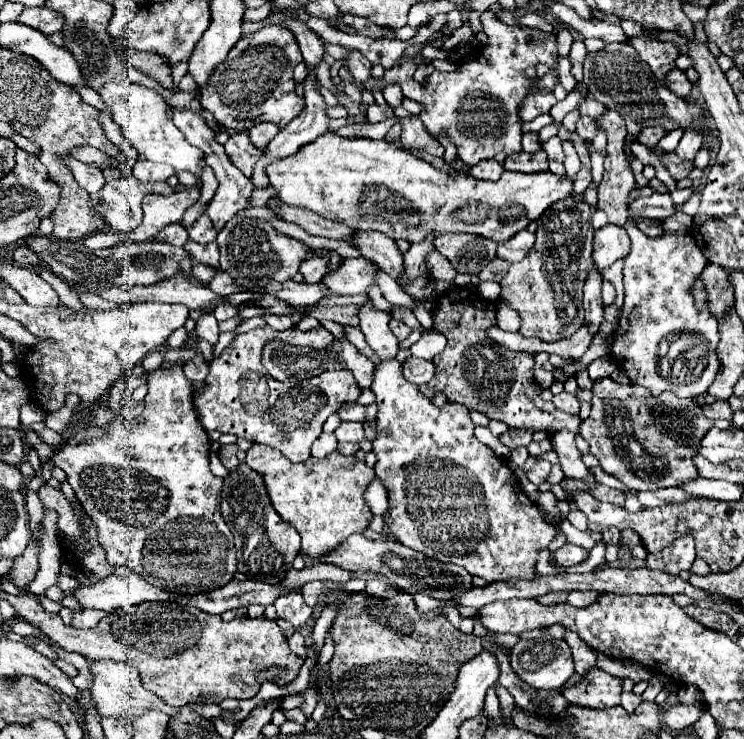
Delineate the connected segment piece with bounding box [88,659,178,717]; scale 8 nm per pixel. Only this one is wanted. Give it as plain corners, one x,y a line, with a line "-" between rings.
88,659
88,665
90,665
90,673
92,673
92,687
90,687
90,693
92,693
92,699
96,703
96,709
102,717
108,717
108,715
116,715
116,717
132,717
132,715
140,715
140,711
144,709
150,709
150,707
158,707
162,711
166,711
170,717
178,713
178,709
174,707
168,707
164,705
154,693
146,691
142,687
142,679
140,679
140,673
134,671
134,667
126,665
126,663
118,663
118,661
90,661

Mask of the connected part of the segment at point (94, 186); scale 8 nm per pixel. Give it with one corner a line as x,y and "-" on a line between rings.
74,157
68,159
68,167
72,169
80,187
84,187
90,193
96,193
98,189
104,187
104,175
102,175
100,169
92,167
92,165
86,165
86,163
80,163
80,161
78,161
76,167
72,167
72,163
74,163

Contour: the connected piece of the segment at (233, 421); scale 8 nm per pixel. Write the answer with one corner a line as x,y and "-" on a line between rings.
272,327
252,329
248,333
236,335
234,341
210,363
210,373
206,377
206,391
194,399
200,423
206,431
218,429
220,433
232,433
254,443
270,445
282,451
290,461
308,461
312,443
320,437
324,421
336,413
344,403
356,401
360,397
360,387
348,369
324,371
302,385
280,383
268,375
262,365
262,349
268,341
284,341
294,347
326,349
336,343
336,337
324,327
312,331
300,331
296,327
286,331
274,331

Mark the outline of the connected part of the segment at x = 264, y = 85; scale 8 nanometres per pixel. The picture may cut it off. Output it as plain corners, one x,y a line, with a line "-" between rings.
268,25
256,33
242,35
226,61
212,73
208,87
200,91
200,103
220,125
234,131
246,131
260,121
272,121
278,127
288,125
304,107
304,99
294,93
292,69
302,61
296,37
278,25

